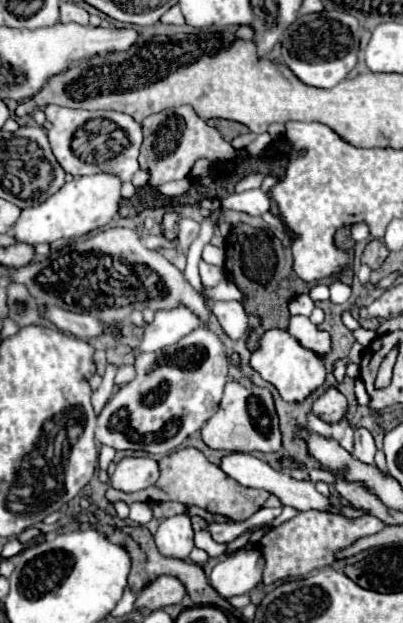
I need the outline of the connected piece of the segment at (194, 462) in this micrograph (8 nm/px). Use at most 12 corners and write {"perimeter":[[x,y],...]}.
{"perimeter":[[199,449],[159,461],[169,501],[245,521],[269,497]]}

